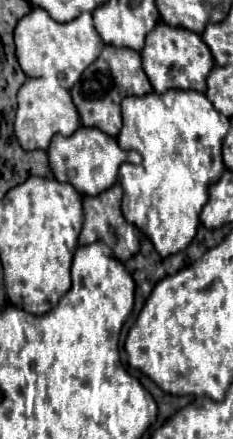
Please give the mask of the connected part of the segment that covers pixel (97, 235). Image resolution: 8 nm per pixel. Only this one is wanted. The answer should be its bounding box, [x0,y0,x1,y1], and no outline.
[79,184,139,262]

